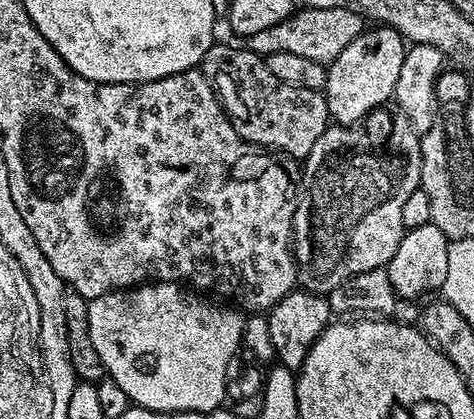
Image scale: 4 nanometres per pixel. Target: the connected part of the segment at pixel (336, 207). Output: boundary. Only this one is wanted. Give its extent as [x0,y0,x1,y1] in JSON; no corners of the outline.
[291,107,422,295]

